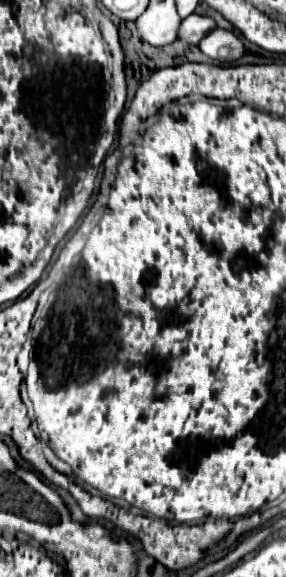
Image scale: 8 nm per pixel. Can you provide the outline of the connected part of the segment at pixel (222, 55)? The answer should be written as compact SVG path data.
M222 28L212 30L198 46L206 56L220 63L236 62L246 52L242 40L234 32L228 32Z

